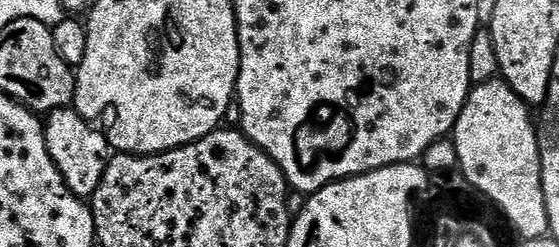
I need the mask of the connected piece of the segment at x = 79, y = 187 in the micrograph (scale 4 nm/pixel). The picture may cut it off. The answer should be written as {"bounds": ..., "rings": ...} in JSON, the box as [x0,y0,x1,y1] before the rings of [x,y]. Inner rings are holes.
{"bounds":[43,107,111,199],"rings":[[[72,107],[55,109],[48,114],[43,121],[45,127],[45,142],[47,151],[59,171],[59,175],[65,181],[65,186],[76,197],[82,199],[92,198],[94,191],[105,174],[105,168],[111,156],[111,146],[105,134],[96,126],[85,122]]]}

